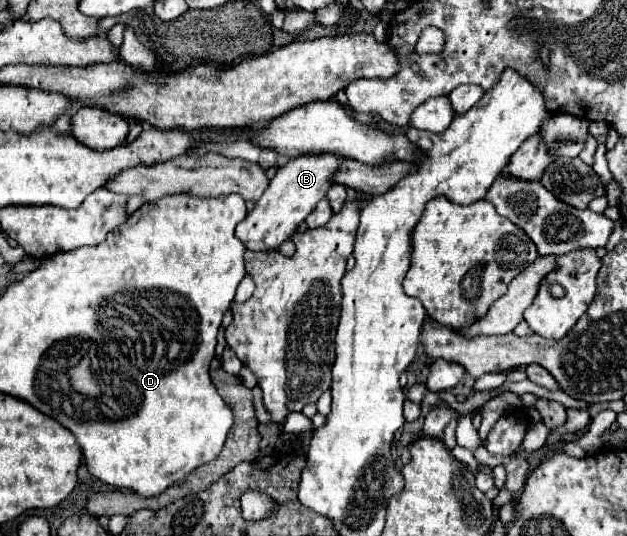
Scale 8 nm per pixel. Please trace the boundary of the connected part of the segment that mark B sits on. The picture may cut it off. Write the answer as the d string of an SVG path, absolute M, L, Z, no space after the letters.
M302 154L300 158L288 160L278 168L254 210L248 212L248 216L236 226L236 236L246 244L248 250L278 250L278 246L294 234L296 226L304 222L304 218L326 196L332 186L332 174L340 162L346 162L346 158L340 158L338 154Z

